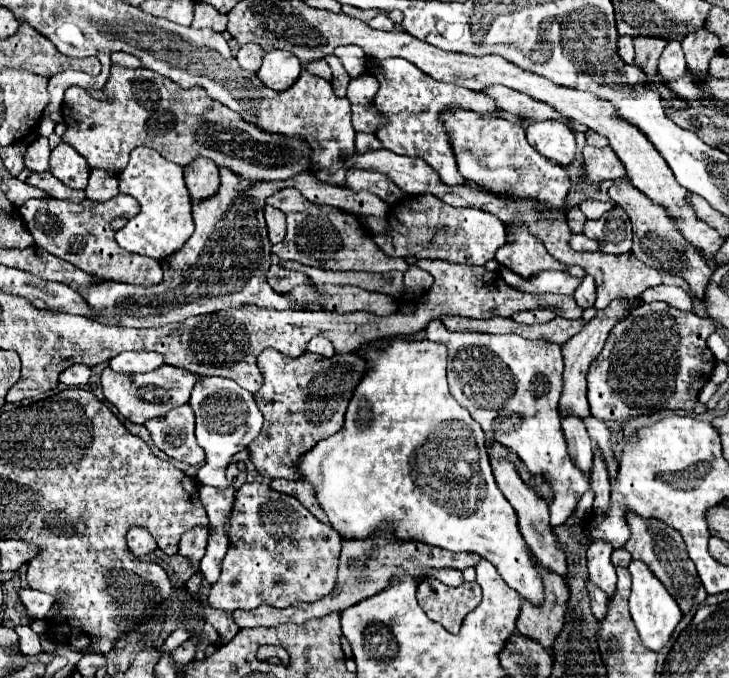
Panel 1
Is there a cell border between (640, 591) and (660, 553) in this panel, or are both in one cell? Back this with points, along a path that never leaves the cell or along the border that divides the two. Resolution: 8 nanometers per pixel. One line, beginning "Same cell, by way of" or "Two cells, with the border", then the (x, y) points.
Two cells, with the border (633, 559), (641, 560), (646, 564), (652, 571), (652, 574), (666, 587), (669, 595), (673, 598), (674, 604), (680, 607), (682, 614)

